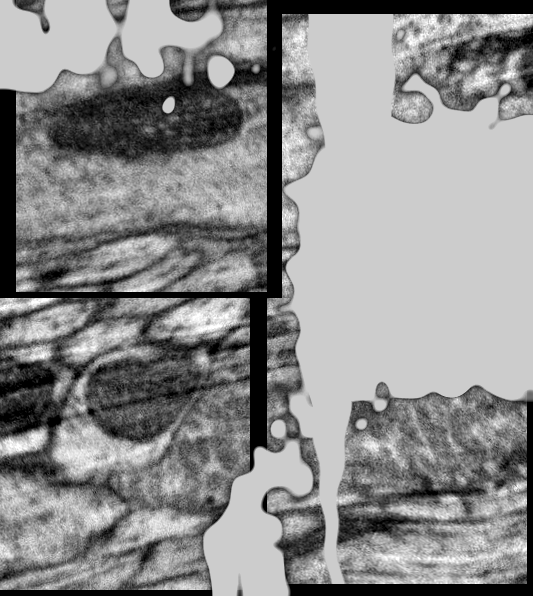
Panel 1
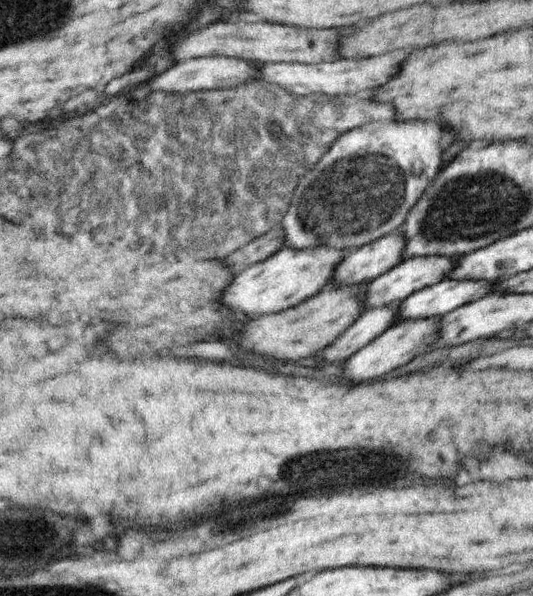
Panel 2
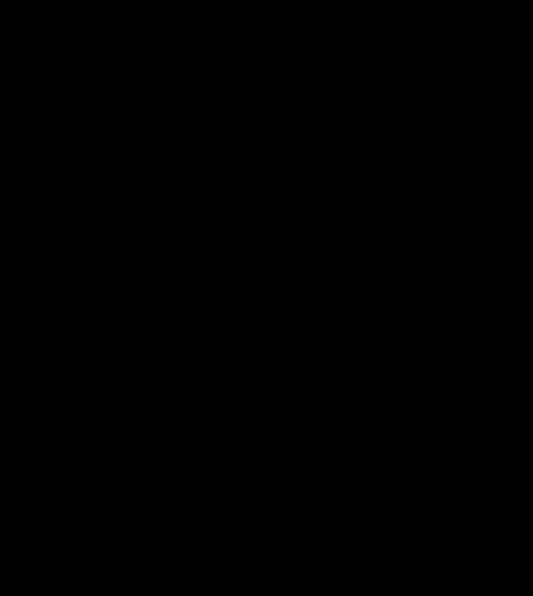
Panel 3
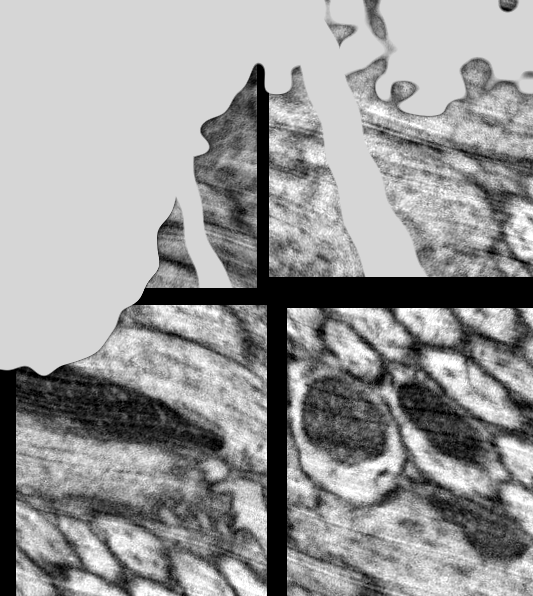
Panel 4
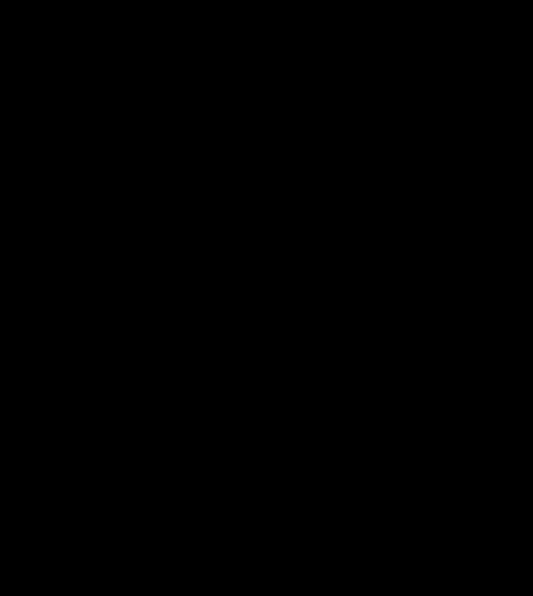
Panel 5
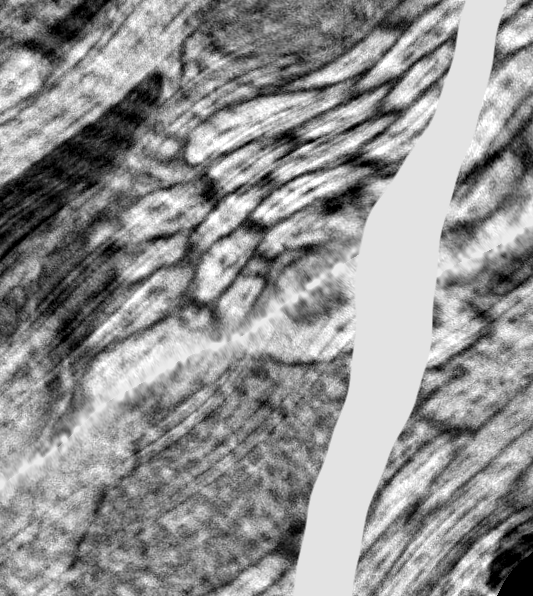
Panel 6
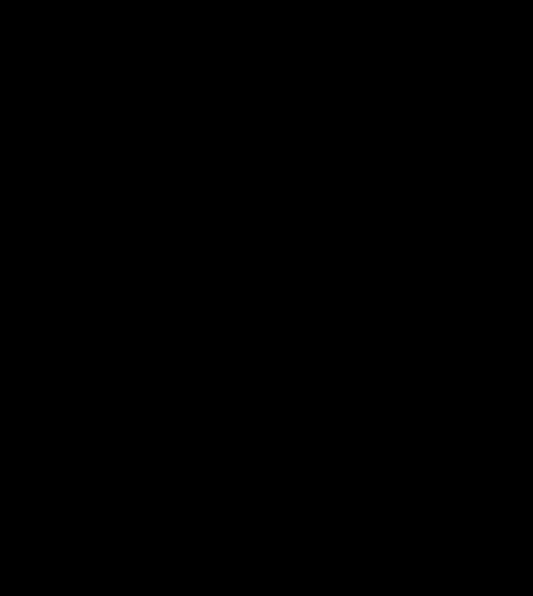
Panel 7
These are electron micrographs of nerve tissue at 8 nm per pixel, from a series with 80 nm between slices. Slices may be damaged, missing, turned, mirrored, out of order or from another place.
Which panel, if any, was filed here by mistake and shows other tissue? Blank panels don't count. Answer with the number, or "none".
none

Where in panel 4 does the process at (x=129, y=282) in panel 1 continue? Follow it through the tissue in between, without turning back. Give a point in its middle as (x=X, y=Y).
(x=91, y=550)

